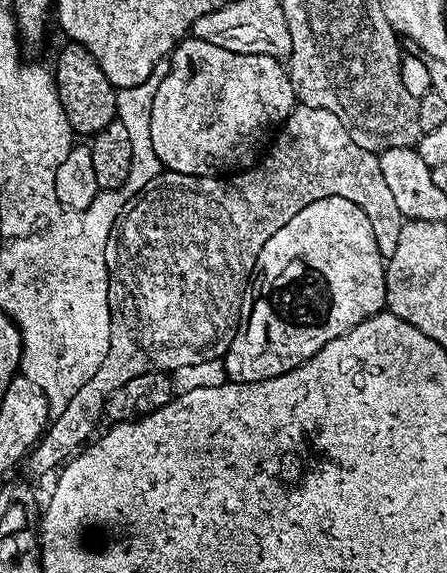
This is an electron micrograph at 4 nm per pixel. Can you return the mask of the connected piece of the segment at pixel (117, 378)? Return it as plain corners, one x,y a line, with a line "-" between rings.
299,105
292,109
278,133
279,138
270,142
258,164
224,176
222,180
160,172
160,185
149,186
128,207
127,214
118,218
105,243
107,298
111,312
107,354
101,367
97,367
95,374
80,387
77,395
69,399
64,409
58,410
57,416
40,437
39,444
31,450
29,462
33,472
62,466
80,446
92,440
91,432
95,424
104,420
103,408
107,397
113,395
121,383
129,383
129,379
137,379
137,375
167,373
189,363
223,358
239,325
245,305
245,290
265,243
273,239
275,232
285,227
297,211
309,207
309,203
326,197
344,197
357,203
361,211
369,215
373,235
377,239
377,251
381,251
384,259
397,251
405,218
385,184
385,175
381,175
378,156
357,147
349,131
345,131
341,122
335,120
333,111

